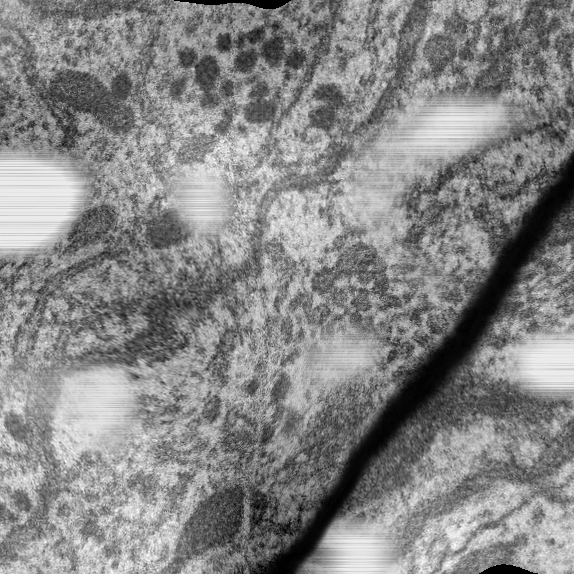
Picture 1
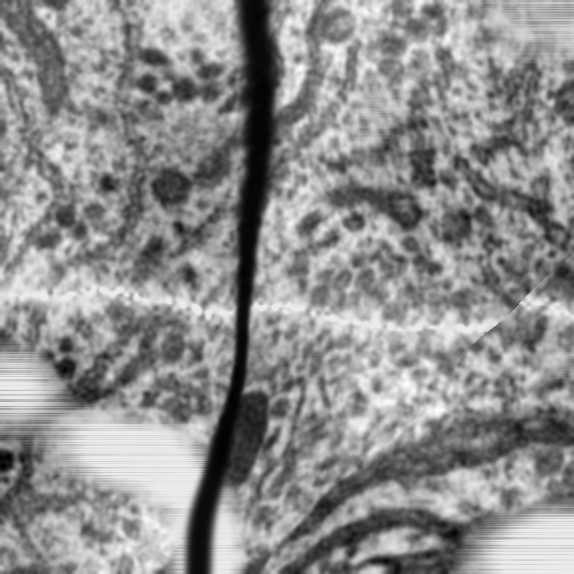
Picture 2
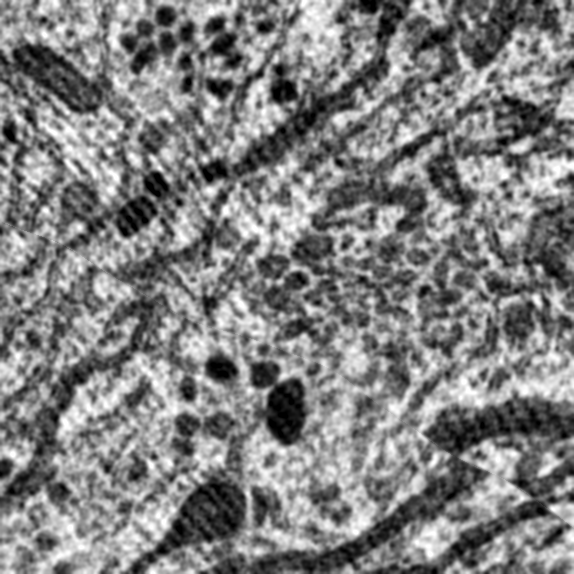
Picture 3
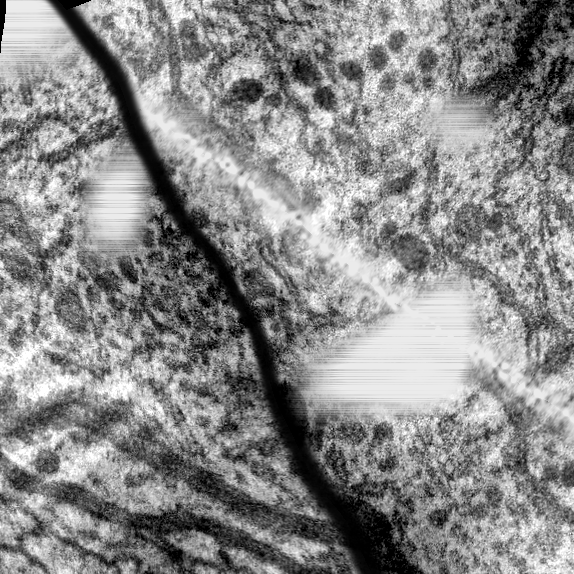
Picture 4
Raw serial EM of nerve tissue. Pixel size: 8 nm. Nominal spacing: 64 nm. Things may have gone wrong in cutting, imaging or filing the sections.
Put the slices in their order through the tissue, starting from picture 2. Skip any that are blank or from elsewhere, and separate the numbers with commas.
2, 4, 3, 1

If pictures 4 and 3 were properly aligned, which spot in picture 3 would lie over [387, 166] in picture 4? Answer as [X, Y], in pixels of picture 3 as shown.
[159, 134]

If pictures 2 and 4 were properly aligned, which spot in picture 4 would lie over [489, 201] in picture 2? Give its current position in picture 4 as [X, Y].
[56, 168]

